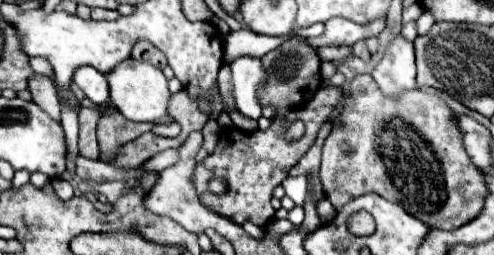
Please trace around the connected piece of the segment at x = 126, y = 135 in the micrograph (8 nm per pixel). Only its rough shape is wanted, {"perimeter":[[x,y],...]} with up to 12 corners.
{"perimeter":[[118,111],[98,123],[102,159],[110,161],[120,145],[152,129],[128,121]]}

